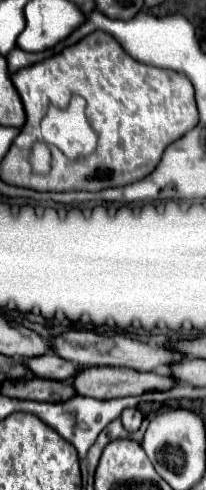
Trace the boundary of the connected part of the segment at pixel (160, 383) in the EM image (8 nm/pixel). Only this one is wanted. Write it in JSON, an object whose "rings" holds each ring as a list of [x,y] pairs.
{"rings":[[[86,367],[74,377],[74,389],[78,395],[94,399],[118,399],[128,395],[140,395],[146,391],[164,391],[174,383],[168,375],[140,373],[124,367]]]}

